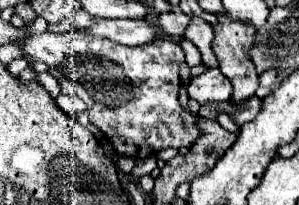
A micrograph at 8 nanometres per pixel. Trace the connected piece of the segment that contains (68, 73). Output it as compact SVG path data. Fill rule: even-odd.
M71 30L65 34L43 32L29 36L17 42L17 46L23 50L27 60L41 60L49 66L49 74L57 78L61 86L61 94L77 94L87 104L89 122L105 134L117 154L141 160L163 148L183 148L195 144L199 136L195 116L185 112L179 104L179 68L185 64L185 54L177 42L163 38L153 44L131 48Z

